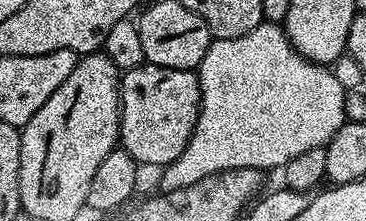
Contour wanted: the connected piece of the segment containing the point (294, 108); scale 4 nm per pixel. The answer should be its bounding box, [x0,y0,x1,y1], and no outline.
[160,20,348,190]

